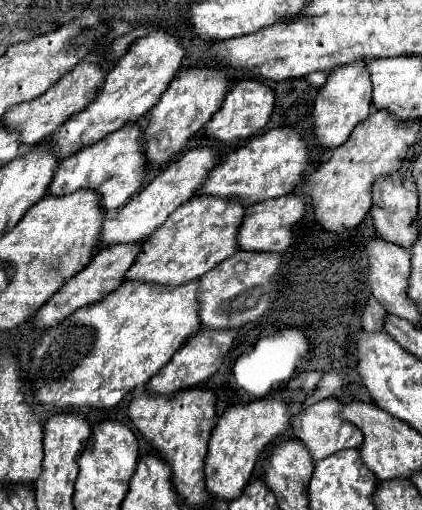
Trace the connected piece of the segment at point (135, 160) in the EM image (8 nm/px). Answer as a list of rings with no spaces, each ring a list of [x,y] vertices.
[[[128,122],[120,130],[108,134],[98,144],[86,146],[82,152],[76,152],[74,156],[64,158],[58,164],[58,170],[50,184],[50,194],[70,194],[80,188],[92,188],[102,194],[104,208],[120,208],[130,200],[142,186],[142,180],[146,178],[148,160],[144,156],[144,142],[142,142],[142,128],[138,122]]]

